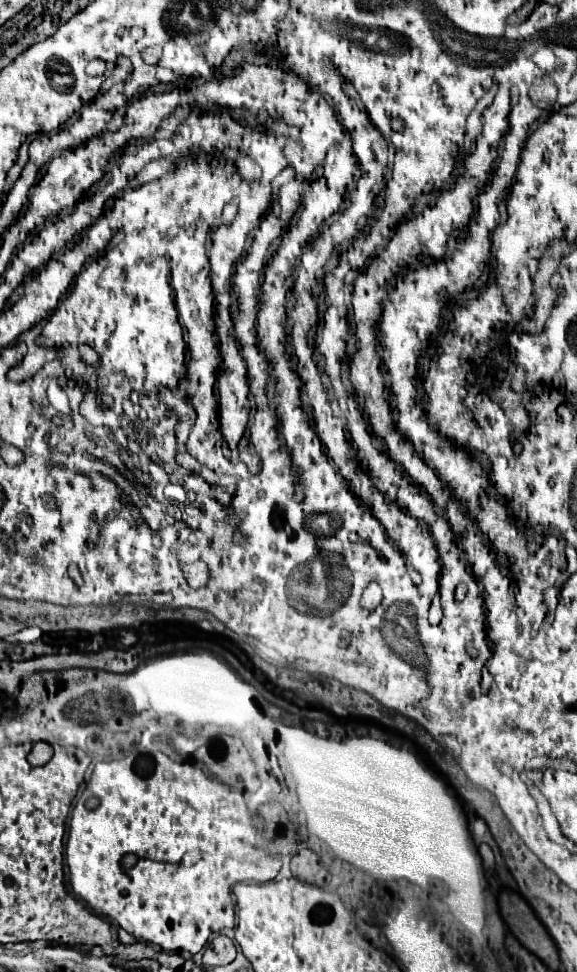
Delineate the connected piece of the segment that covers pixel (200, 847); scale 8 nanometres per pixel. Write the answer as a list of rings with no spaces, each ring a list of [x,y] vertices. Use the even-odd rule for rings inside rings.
[[[133,749],[123,759],[95,765],[93,775],[91,775],[85,791],[77,799],[77,805],[75,805],[75,809],[71,813],[65,859],[67,859],[67,865],[69,865],[69,869],[67,869],[69,871],[69,887],[77,897],[81,897],[87,903],[87,907],[91,911],[97,909],[105,919],[109,919],[113,925],[125,929],[137,941],[159,945],[165,951],[187,951],[191,955],[195,955],[195,953],[199,953],[203,949],[203,945],[207,943],[211,933],[233,927],[233,903],[231,903],[229,891],[231,891],[231,887],[235,883],[239,883],[239,881],[259,881],[259,883],[269,881],[279,873],[279,867],[281,867],[281,863],[277,859],[267,857],[263,847],[259,847],[257,835],[255,835],[255,825],[253,825],[253,821],[251,821],[251,817],[247,813],[247,805],[245,805],[243,795],[239,791],[227,787],[225,783],[221,783],[217,779],[209,779],[199,767],[193,767],[189,763],[175,763],[167,755],[149,753],[147,749]],[[125,853],[137,855],[137,863],[129,871],[123,871],[119,867],[119,859]]]

